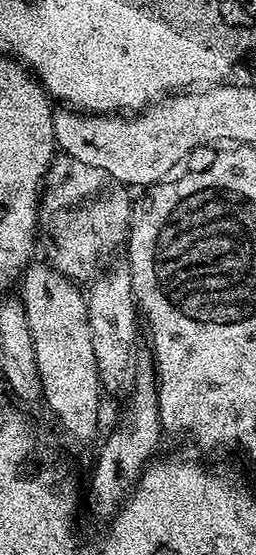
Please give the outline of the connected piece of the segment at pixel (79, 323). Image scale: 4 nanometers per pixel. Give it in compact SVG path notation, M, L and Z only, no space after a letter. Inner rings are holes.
M32 263L27 266L21 278L23 288L19 294L31 330L35 347L36 368L39 370L42 397L45 404L55 412L62 426L72 439L88 441L99 424L99 404L103 387L98 376L98 364L92 347L89 305L86 295L76 287L72 279L58 273L48 263Z

